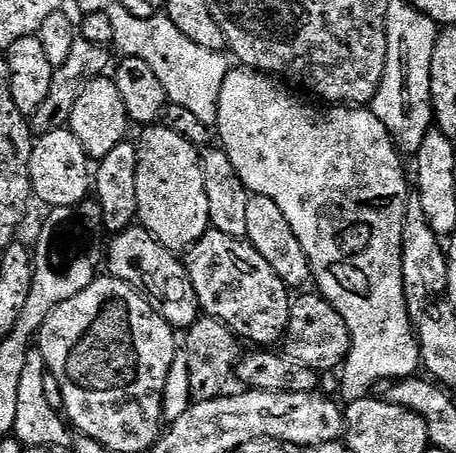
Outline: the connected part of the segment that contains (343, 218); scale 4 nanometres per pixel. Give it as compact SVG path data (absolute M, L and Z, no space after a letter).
M229 69L219 98L218 121L220 120L220 130L218 126L218 138L221 138L223 150L233 160L233 164L248 190L253 195L270 197L284 210L290 226L294 228L294 232L309 258L309 265L312 268L311 277L314 279L314 285L316 284L315 289L336 309L338 316L342 316L342 320L346 320L346 328L352 337L352 347L342 367L344 379L340 382L340 394L344 397L343 401L350 403L359 398L369 397L373 393L372 382L386 382L385 384L388 384L393 380L411 378L422 366L417 335L414 333L414 318L408 309L407 298L403 290L403 228L410 189L408 189L407 180L404 179L404 166L400 163L401 151L396 142L393 141L393 136L387 130L386 124L373 114L371 109L340 104L335 108L319 110L318 107L303 102L295 94L297 91L285 85L279 77L263 70L247 69Z

